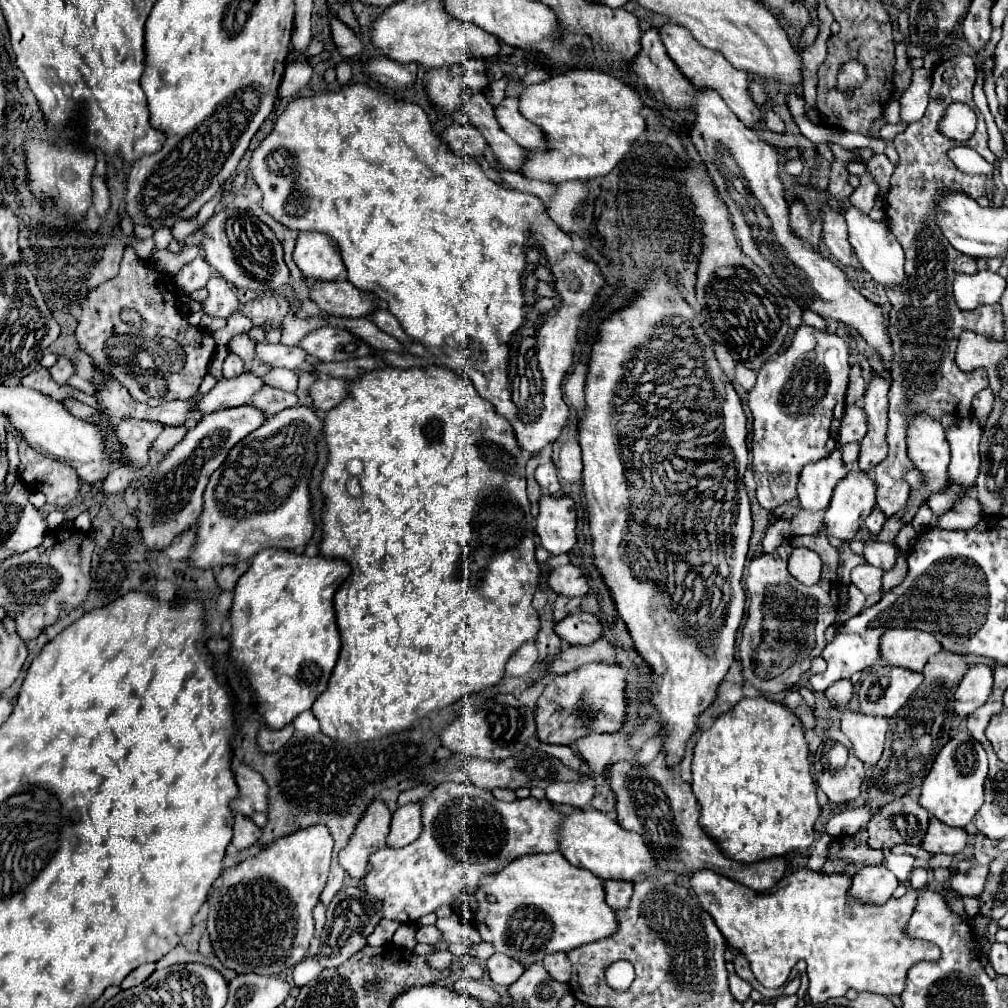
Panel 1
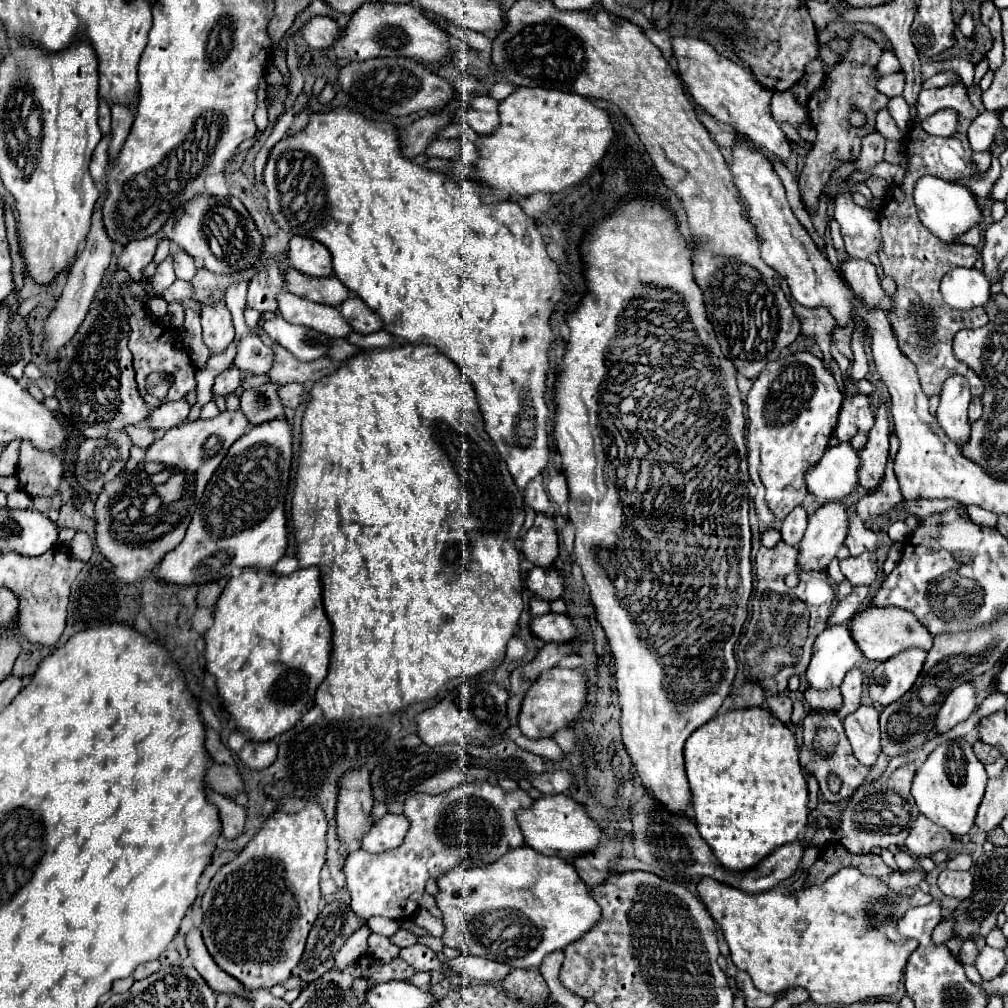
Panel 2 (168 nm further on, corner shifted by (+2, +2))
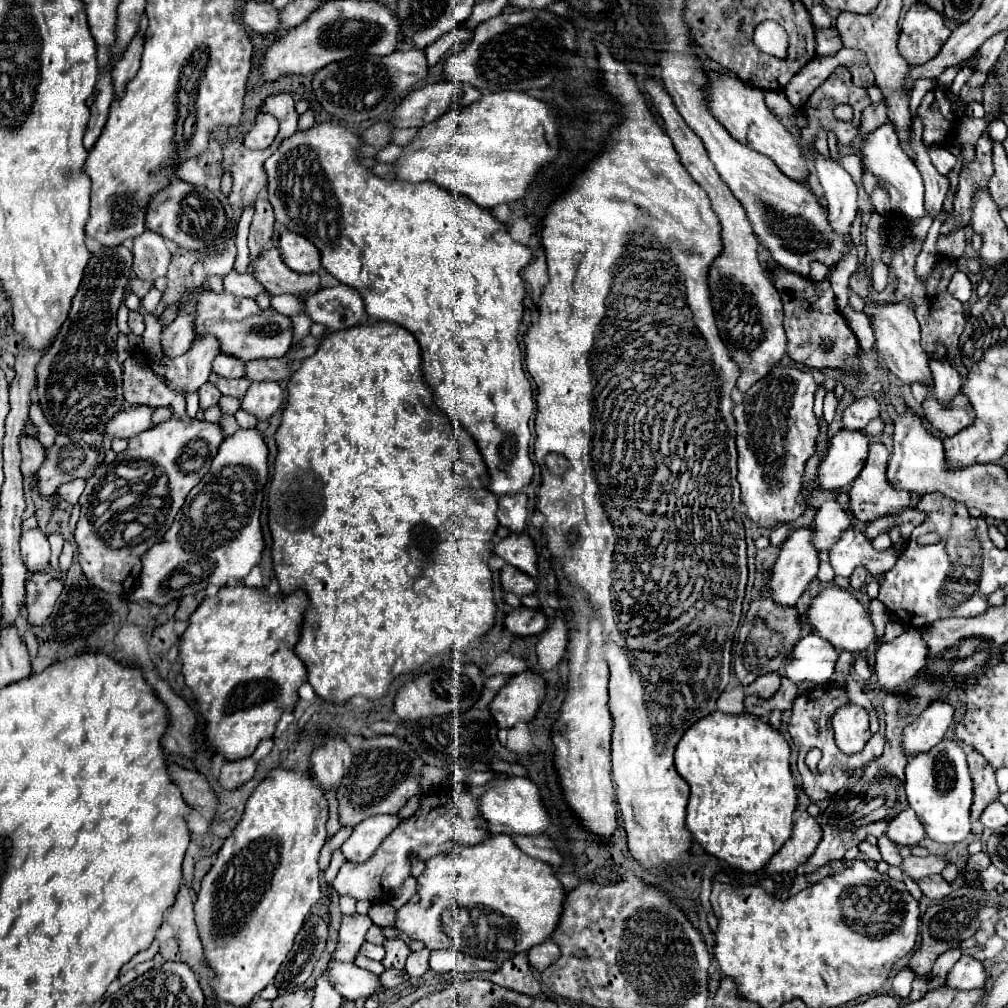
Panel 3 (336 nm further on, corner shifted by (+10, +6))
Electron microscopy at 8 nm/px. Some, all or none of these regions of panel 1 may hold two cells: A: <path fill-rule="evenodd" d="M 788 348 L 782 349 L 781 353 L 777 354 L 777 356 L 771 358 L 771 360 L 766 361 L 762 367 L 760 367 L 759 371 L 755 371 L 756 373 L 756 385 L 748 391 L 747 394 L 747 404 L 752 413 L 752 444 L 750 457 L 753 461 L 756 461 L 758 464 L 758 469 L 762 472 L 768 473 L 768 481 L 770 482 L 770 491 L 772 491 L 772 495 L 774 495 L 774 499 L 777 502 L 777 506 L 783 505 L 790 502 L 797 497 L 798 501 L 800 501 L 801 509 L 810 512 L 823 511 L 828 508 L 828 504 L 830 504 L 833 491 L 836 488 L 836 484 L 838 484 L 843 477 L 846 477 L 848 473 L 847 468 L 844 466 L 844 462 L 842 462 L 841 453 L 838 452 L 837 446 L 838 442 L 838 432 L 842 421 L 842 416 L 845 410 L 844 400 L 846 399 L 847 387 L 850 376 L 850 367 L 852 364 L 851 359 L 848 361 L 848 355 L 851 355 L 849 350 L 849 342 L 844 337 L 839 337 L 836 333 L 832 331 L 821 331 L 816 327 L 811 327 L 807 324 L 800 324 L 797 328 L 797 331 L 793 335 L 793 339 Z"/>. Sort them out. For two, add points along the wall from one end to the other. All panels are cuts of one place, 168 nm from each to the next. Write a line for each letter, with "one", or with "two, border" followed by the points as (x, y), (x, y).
A: two, border (836, 450), (816, 462), (806, 464), (801, 469), (796, 484), (797, 496)

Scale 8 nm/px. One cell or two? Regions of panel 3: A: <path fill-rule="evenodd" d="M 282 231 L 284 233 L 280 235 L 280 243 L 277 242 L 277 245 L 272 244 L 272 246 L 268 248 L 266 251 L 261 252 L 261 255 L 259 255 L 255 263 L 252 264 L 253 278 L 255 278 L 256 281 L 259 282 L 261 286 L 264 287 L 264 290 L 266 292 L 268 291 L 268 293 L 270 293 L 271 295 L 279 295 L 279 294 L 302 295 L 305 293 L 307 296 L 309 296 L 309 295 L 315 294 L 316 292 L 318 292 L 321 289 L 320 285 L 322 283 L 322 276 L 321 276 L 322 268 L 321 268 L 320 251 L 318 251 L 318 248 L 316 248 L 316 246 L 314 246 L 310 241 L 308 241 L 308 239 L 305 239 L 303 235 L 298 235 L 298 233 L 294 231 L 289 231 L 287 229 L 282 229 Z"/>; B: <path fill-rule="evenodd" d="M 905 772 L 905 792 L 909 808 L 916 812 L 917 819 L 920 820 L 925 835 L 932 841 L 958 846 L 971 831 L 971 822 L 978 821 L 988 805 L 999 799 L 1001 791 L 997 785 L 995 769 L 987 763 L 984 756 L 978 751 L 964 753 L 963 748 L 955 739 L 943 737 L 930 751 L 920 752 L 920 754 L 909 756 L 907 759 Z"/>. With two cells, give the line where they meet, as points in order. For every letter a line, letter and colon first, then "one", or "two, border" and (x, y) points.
A: two, border (277, 244), (281, 259), (290, 268), (302, 273), (320, 273)
B: two, border (967, 754), (967, 765), (972, 782), (972, 802), (969, 815), (971, 821)

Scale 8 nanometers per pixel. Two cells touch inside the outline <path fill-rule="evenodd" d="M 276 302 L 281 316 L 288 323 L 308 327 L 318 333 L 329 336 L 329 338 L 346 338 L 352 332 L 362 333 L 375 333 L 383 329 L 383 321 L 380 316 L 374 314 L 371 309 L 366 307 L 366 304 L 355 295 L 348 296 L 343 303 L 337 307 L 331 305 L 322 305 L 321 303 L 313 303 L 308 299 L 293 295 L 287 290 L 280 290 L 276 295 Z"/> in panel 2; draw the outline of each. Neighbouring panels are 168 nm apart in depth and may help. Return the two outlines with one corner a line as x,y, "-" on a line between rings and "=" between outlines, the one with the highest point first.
285,289
276,295
276,302
281,316
288,323
308,327
330,339
346,338
353,332
337,307
313,303
=
355,295
348,296
348,299
340,303
337,309
353,332
367,335
383,329
383,321
380,320
380,316
368,309
366,304

